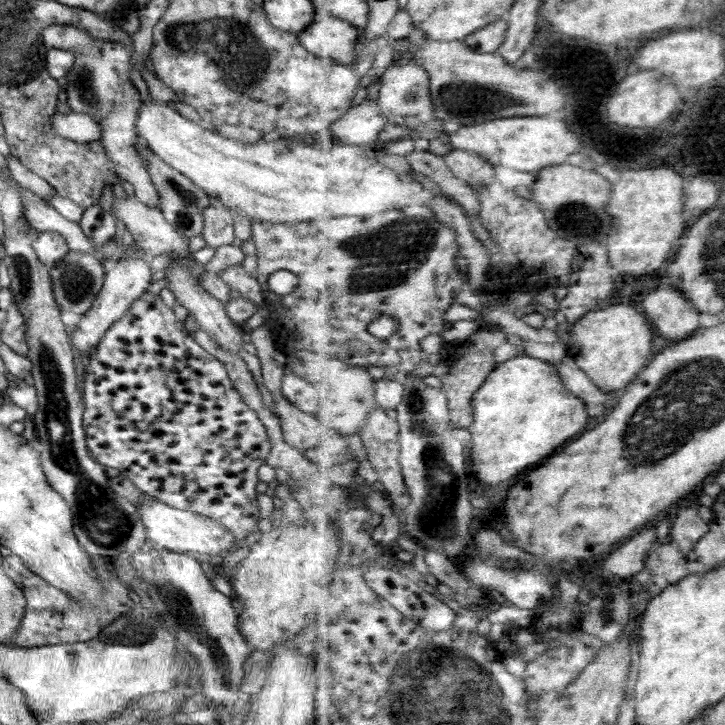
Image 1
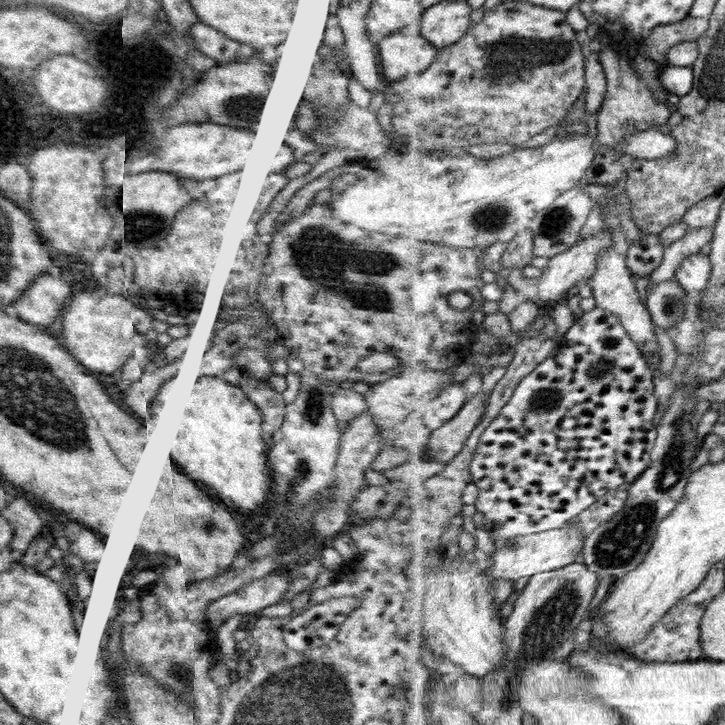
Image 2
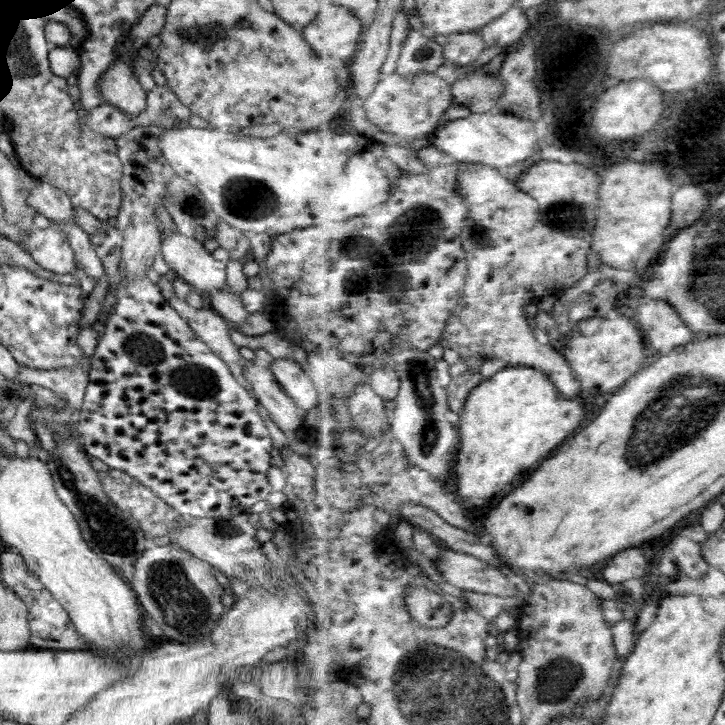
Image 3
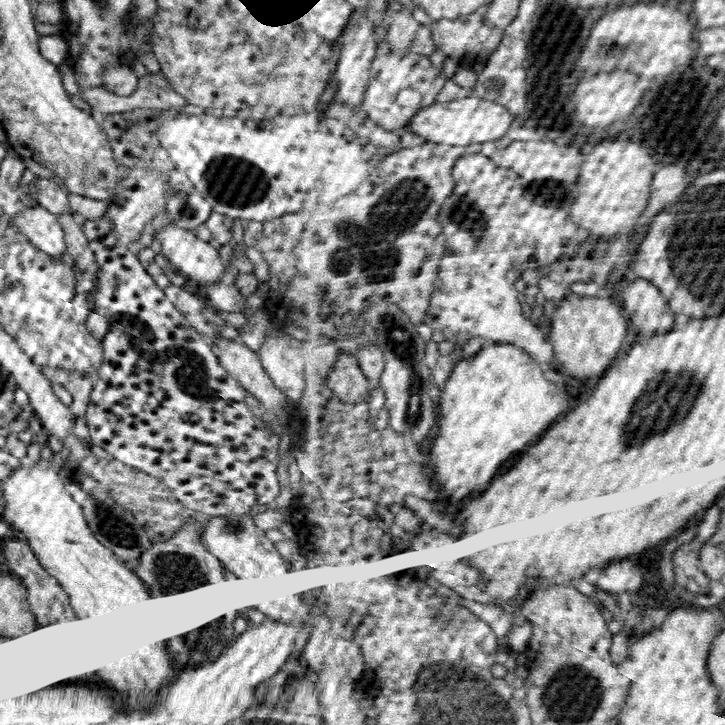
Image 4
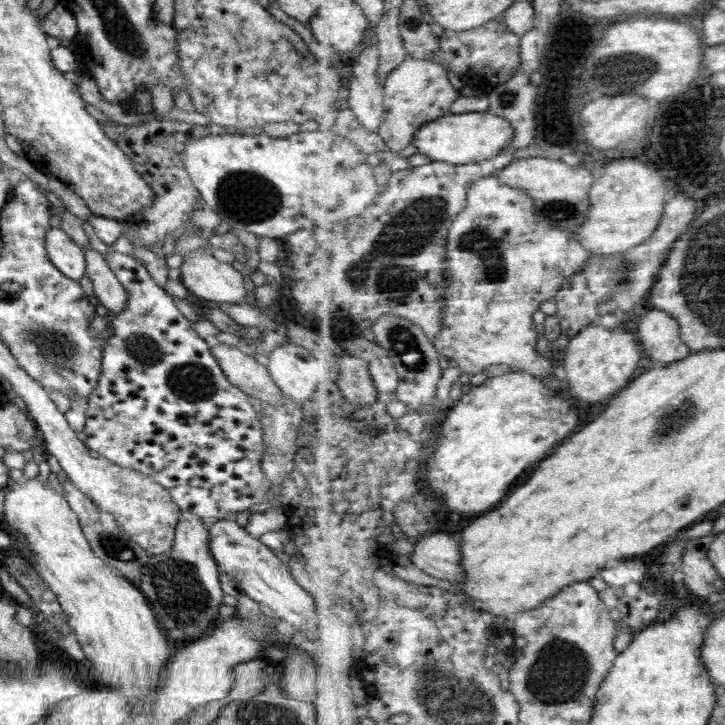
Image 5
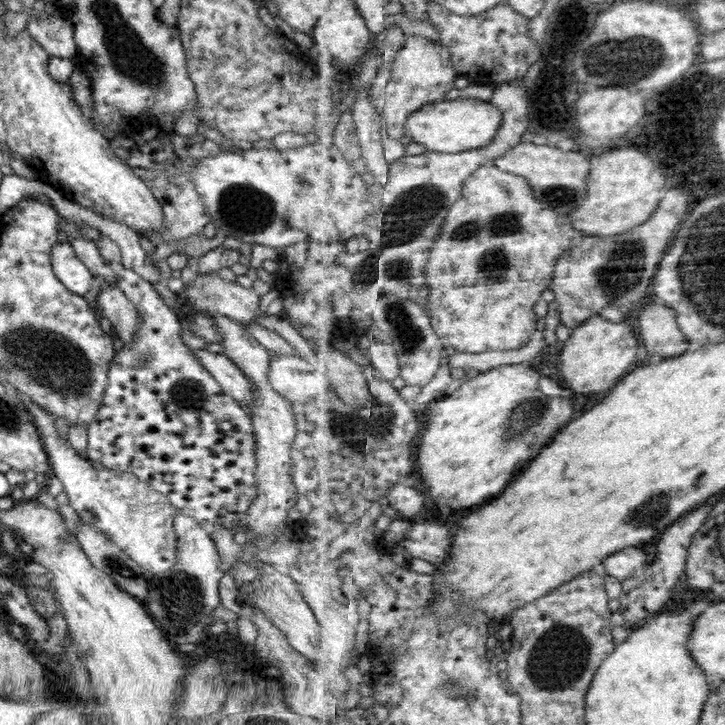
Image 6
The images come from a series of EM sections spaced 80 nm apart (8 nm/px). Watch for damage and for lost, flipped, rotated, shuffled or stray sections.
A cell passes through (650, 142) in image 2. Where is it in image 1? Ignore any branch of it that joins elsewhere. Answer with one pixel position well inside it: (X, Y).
(80, 128)

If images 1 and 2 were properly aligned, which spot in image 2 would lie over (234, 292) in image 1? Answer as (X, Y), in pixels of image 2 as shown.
(509, 312)

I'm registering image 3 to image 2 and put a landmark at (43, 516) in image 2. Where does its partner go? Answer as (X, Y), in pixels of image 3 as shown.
(668, 534)

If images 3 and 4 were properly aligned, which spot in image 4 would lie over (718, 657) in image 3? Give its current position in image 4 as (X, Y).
(715, 670)

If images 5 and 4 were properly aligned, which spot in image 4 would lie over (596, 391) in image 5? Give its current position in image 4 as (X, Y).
(582, 371)

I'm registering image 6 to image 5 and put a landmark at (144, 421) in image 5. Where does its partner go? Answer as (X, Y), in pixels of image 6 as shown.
(143, 434)

